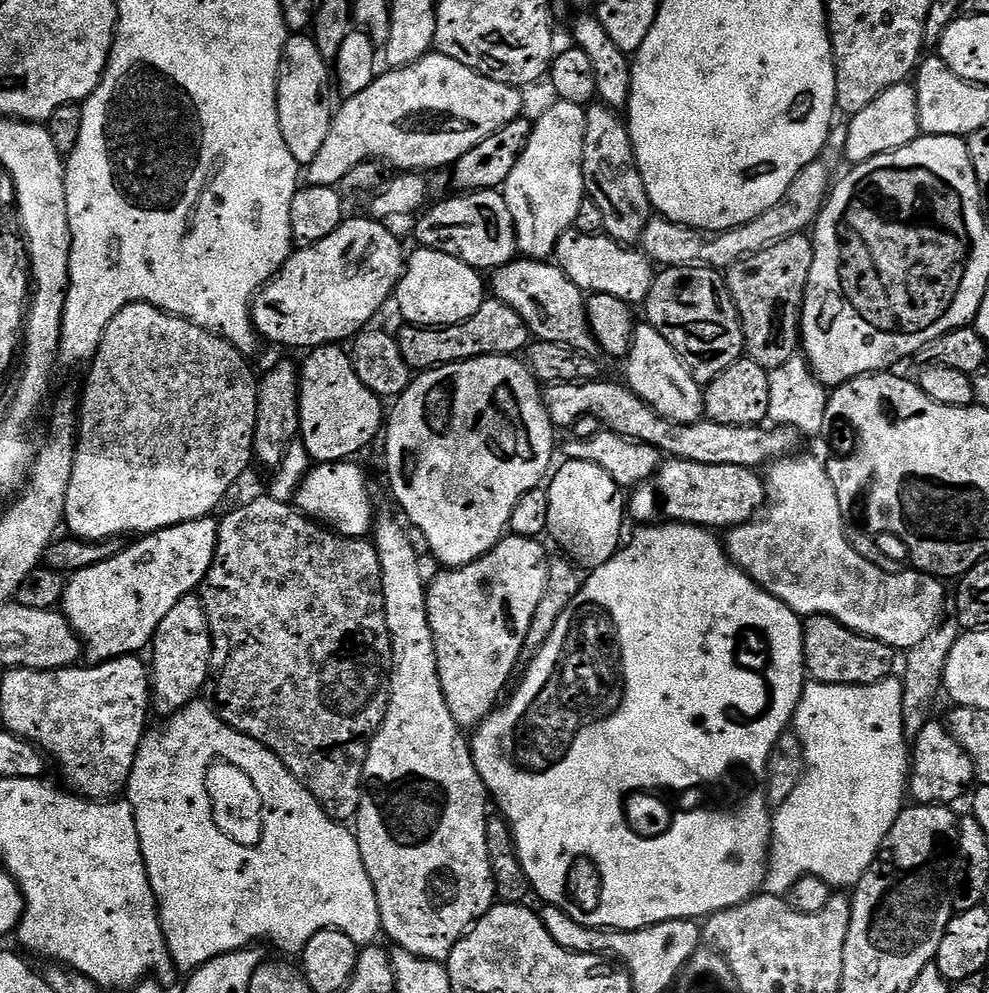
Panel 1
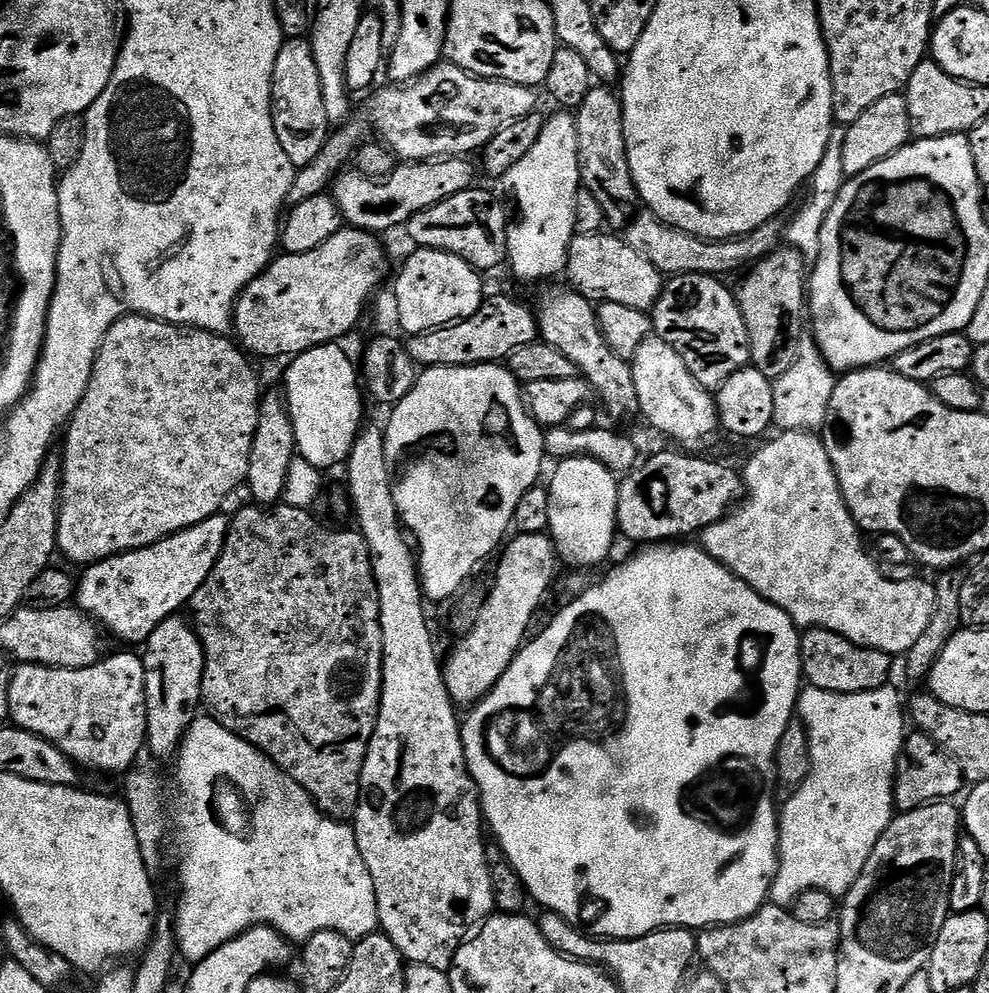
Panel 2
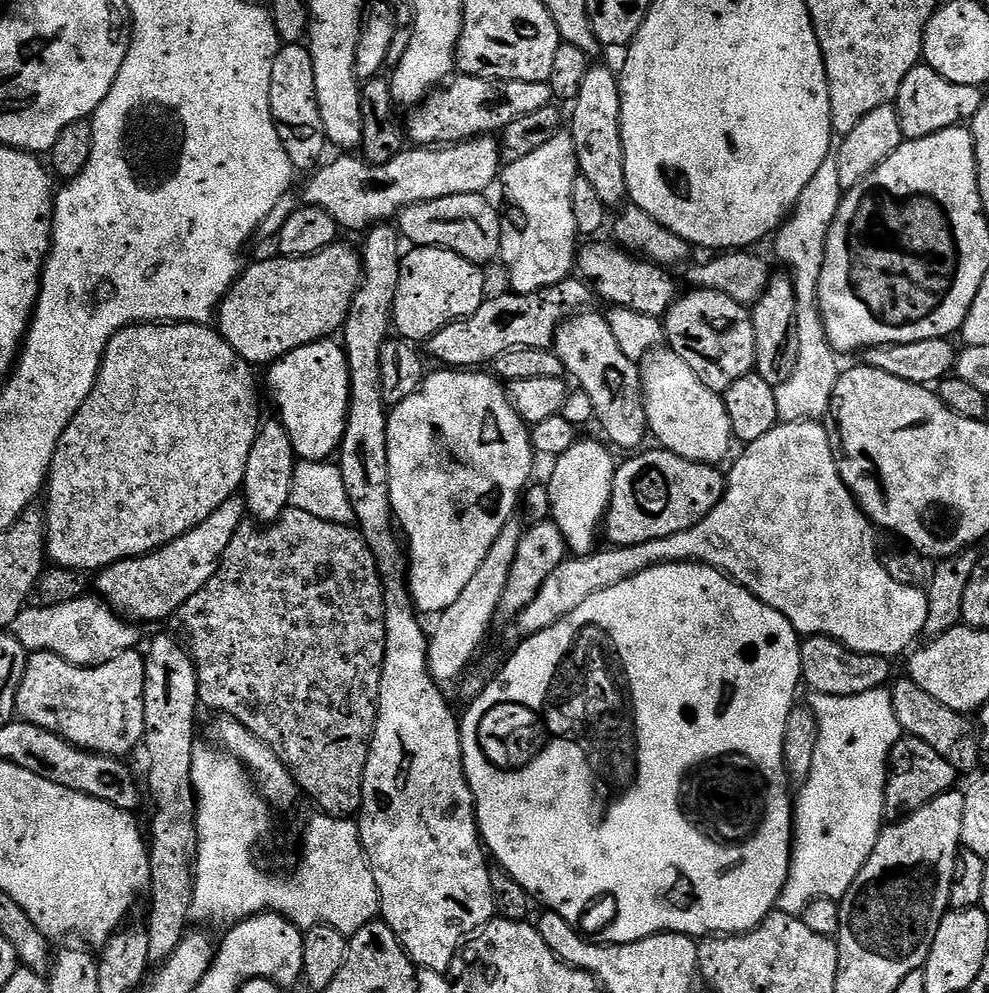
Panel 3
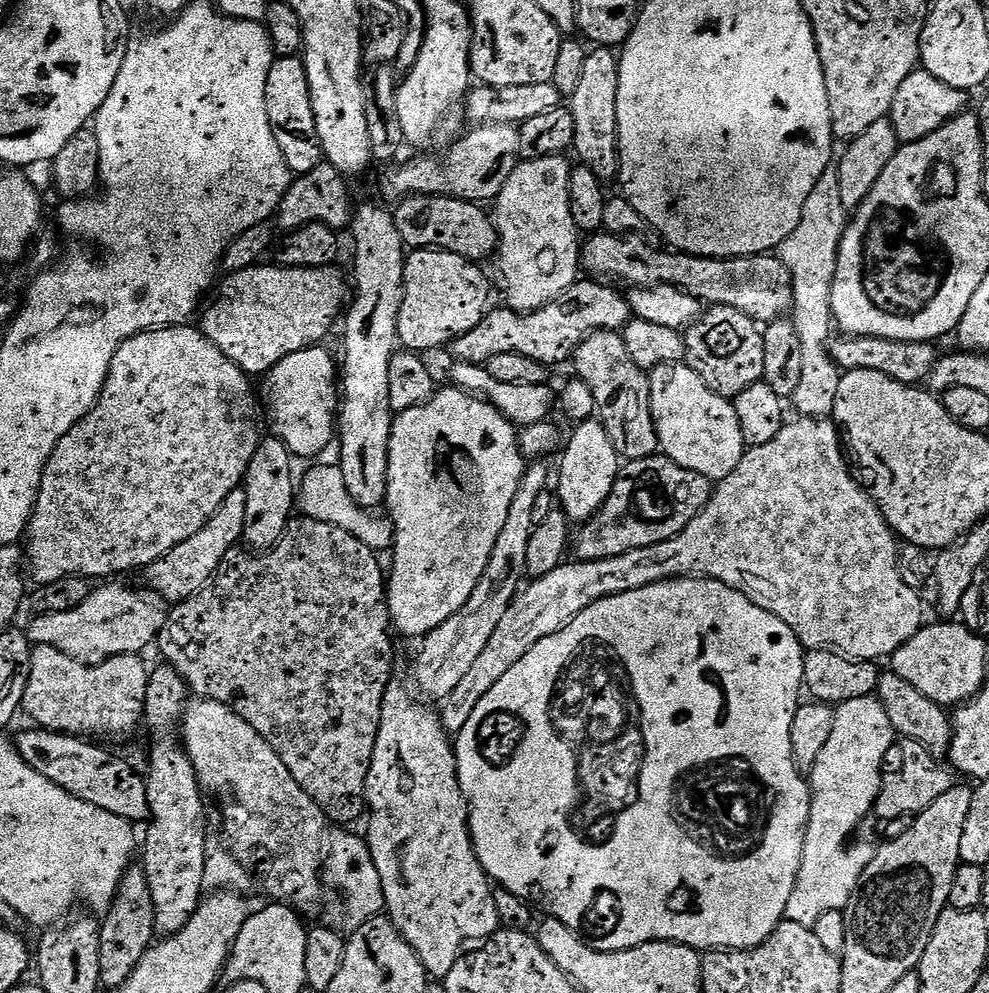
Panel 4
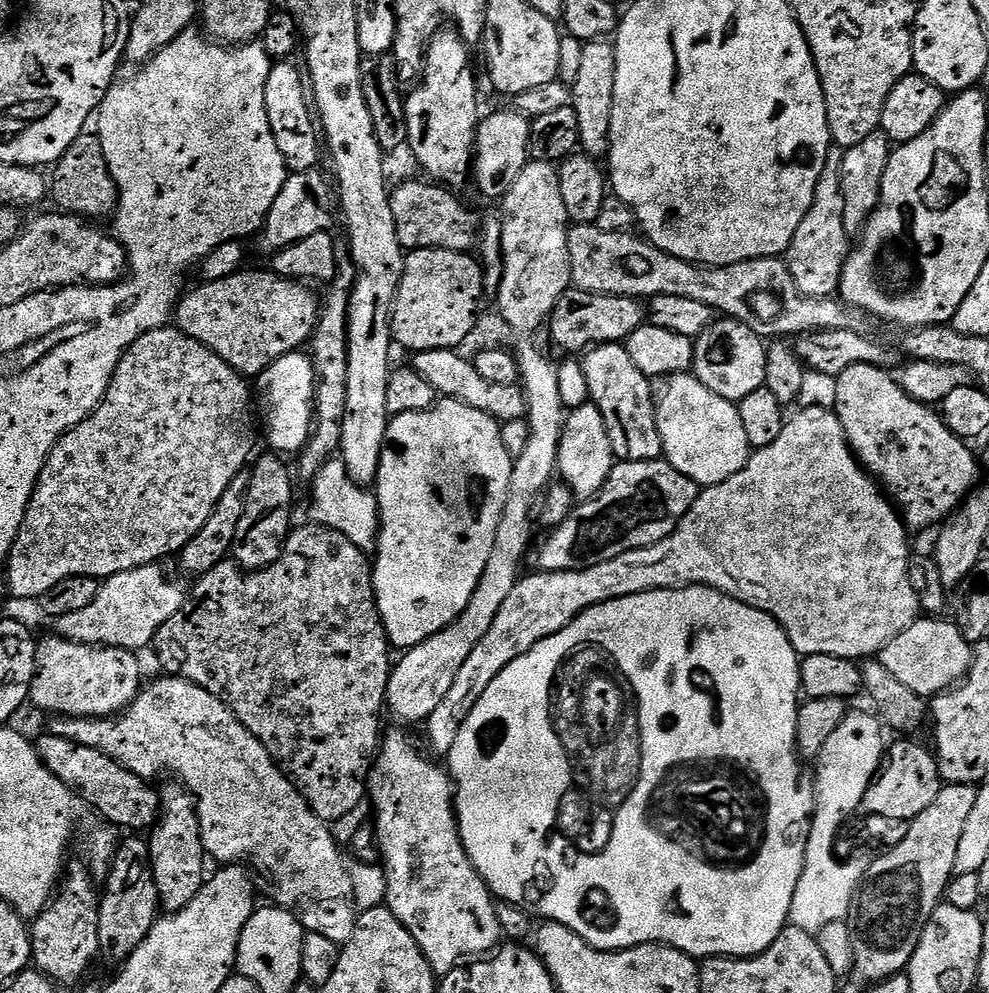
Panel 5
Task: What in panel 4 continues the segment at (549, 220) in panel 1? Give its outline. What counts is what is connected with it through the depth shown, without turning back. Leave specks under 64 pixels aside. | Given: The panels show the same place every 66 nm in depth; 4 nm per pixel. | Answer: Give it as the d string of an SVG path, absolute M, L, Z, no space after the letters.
M563 155L547 156L517 164L514 174L510 174L506 186L502 186L494 201L494 223L500 236L500 272L504 275L504 288L508 291L506 304L516 312L533 312L558 298L571 284L576 283L582 272L582 236L570 214L570 174L573 165L567 164L564 159Z

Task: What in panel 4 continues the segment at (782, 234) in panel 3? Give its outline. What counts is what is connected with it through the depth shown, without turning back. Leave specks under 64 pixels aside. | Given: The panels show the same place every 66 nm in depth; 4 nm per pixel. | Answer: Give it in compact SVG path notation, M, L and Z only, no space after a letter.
M829 166L818 178L794 234L786 238L778 249L782 266L792 276L792 310L790 319L798 338L802 342L802 375L798 387L790 398L790 404L797 408L801 417L831 417L834 402L838 398L838 382L841 368L832 360L830 341L834 336L832 303L830 294L834 286L834 274L838 270L838 250L848 228L849 209L842 206L842 186L838 182L838 167Z

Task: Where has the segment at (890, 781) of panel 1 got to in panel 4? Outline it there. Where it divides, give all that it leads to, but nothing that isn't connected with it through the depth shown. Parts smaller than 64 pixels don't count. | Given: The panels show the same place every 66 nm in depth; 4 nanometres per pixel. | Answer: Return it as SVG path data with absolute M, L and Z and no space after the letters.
M875 695L866 698L854 698L845 704L835 705L836 717L830 730L830 738L826 738L826 746L822 746L822 754L818 754L818 762L814 762L810 773L812 789L812 805L808 829L802 850L802 866L798 870L798 878L794 882L794 894L790 894L790 902L786 902L784 919L798 922L811 928L818 918L827 912L839 912L850 902L854 890L858 886L858 878L862 878L862 870L872 860L872 852L863 852L860 848L847 848L852 831L867 818L876 807L876 799L880 793L880 773L884 770L886 750L896 743L898 737L892 729L890 714L882 706Z

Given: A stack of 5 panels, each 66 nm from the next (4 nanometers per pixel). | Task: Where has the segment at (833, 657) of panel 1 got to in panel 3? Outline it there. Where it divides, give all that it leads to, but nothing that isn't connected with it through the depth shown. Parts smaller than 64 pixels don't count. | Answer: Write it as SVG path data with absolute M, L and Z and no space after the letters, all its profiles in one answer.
M810 636L800 645L800 674L812 692L827 696L853 696L885 687L893 679L889 657L850 650L829 636Z

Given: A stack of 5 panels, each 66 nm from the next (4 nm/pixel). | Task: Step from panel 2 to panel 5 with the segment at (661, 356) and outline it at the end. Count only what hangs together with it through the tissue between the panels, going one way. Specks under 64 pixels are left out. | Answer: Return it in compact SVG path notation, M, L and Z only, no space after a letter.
M679 372L676 376L667 377L663 384L664 389L661 392L659 389L656 396L656 421L658 434L662 434L663 459L674 466L674 470L686 474L686 478L701 486L726 482L726 478L738 474L738 470L746 466L750 455L739 407L731 400L718 398L714 390L706 390L706 386L702 386L702 382L694 374Z

